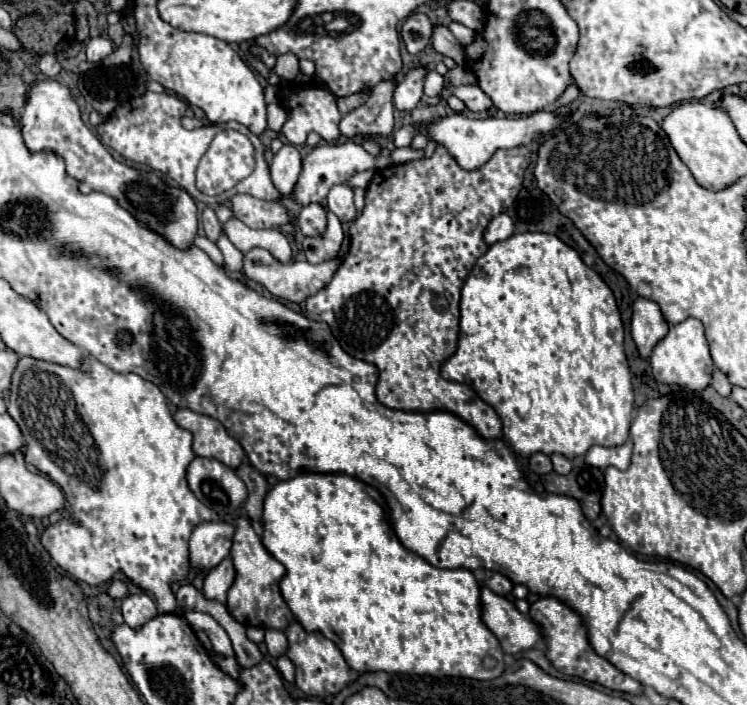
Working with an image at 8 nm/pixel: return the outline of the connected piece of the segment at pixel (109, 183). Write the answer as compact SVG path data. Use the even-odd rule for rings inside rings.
M53 79L29 83L27 103L21 113L21 133L25 147L31 153L53 151L67 165L67 175L79 183L81 193L101 191L117 201L119 207L129 211L143 227L161 235L169 245L177 249L193 247L199 231L197 205L189 193L181 187L167 185L155 171L139 171L113 159L103 143L83 123L79 105L71 97L69 89Z

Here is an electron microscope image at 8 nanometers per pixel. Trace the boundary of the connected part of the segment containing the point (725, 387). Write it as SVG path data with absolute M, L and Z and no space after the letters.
M715 369L715 371L713 371L713 381L711 381L711 385L715 387L715 391L717 391L719 395L729 397L729 393L731 393L731 383L729 383L727 375L725 375L725 373L721 373L719 369Z

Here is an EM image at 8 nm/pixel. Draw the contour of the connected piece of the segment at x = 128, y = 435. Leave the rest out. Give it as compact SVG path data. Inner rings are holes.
M21 357L19 365L13 373L13 383L11 383L11 397L9 397L9 409L7 413L17 421L17 425L23 431L25 437L25 461L29 465L35 465L43 475L47 475L53 483L57 483L63 489L63 495L71 507L71 517L61 519L55 525L49 525L43 535L41 535L41 543L43 547L49 551L49 555L53 557L53 561L57 561L67 573L71 573L75 579L85 581L89 585L101 585L105 581L111 581L117 573L123 573L129 581L133 581L137 587L145 589L146 592L152 593L158 614L173 613L177 607L177 602L169 583L175 581L183 581L185 575L191 569L191 561L189 561L189 537L191 531L205 523L205 521L217 521L219 515L215 511L211 511L209 507L205 507L195 495L193 491L189 491L189 485L185 483L185 471L189 467L189 463L195 459L195 453L191 449L191 433L181 429L173 417L171 411L167 407L167 401L163 397L163 393L159 391L157 385L153 385L151 381L141 379L139 375L127 373L127 375L119 375L115 371L111 371L109 367L101 365L99 361L85 357L83 359L83 367L81 369L69 369L69 367L61 367L55 363L47 363L47 361L37 361L31 357Z

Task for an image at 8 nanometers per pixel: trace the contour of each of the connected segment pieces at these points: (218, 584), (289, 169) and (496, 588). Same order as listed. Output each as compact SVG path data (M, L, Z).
M227 557L207 575L205 585L203 585L205 599L213 599L213 601L219 601L225 605L227 591L233 585L233 581L235 581L235 567L233 567L231 557Z
M285 143L273 157L271 163L271 175L273 175L273 183L277 185L277 189L283 195L289 195L291 189L297 183L297 177L301 173L301 155L295 149L295 145Z
M485 571L485 575L483 575L483 585L485 587L489 587L493 593L497 593L497 595L507 595L511 589L513 589L513 583L505 577L505 575L501 575L501 573L497 573L497 571Z

